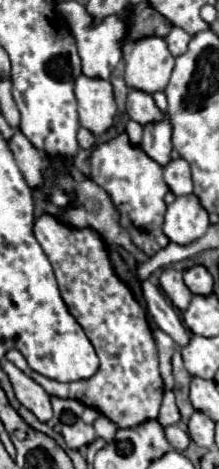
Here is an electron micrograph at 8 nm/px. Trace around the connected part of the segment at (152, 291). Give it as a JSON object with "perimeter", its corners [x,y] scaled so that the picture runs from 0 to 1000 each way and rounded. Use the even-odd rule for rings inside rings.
{"perimeter":[[[653,599],[653,633],[671,642],[671,659],[699,676],[699,684],[717,689],[717,697],[744,701],[753,710],[772,710],[817,740],[854,740],[863,706],[836,693],[836,684],[817,680],[817,672],[799,667],[772,638],[726,620],[726,612],[708,612],[689,599]]]}

